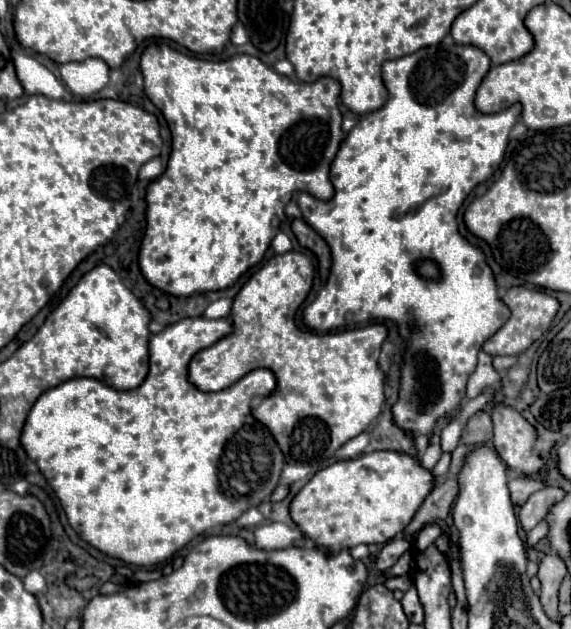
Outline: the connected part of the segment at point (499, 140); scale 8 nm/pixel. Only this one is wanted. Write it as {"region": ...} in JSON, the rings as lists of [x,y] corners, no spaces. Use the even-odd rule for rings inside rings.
{"region":[[[451,35],[439,45],[423,47],[411,55],[385,61],[383,81],[389,91],[387,103],[365,115],[341,143],[341,149],[333,159],[335,173],[331,163],[331,183],[335,185],[333,199],[317,201],[313,195],[305,193],[299,193],[297,199],[303,219],[327,241],[335,263],[331,265],[327,285],[303,311],[303,321],[315,331],[331,331],[369,319],[397,321],[399,335],[407,341],[407,349],[403,353],[401,391],[399,401],[393,405],[393,419],[413,437],[421,433],[431,435],[437,417],[445,415],[447,419],[453,419],[457,415],[467,379],[477,365],[481,345],[501,329],[511,315],[507,305],[499,299],[497,283],[485,261],[485,253],[459,233],[455,219],[465,201],[463,197],[467,197],[477,183],[487,181],[489,173],[493,173],[491,167],[497,167],[503,161],[509,131],[517,123],[517,115],[521,115],[519,103],[493,115],[475,109],[477,87],[489,69],[491,59],[483,49],[475,45],[457,45]],[[375,215],[379,215],[379,219],[389,215],[399,217],[391,221],[381,219],[381,223],[371,225],[369,217]],[[369,227],[379,227],[379,245],[369,239]]]}

